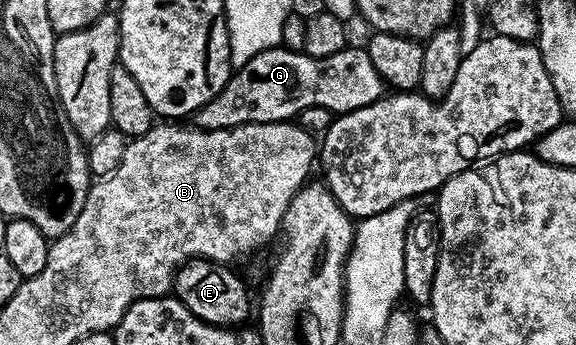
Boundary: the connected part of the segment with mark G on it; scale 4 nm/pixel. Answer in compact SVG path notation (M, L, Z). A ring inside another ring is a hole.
M276 47L261 51L249 63L238 66L219 94L193 114L193 121L201 129L232 129L238 125L291 121L305 107L314 105L323 105L338 115L365 107L384 93L385 82L377 75L366 48L348 47L337 51L337 55L310 57L302 51Z

